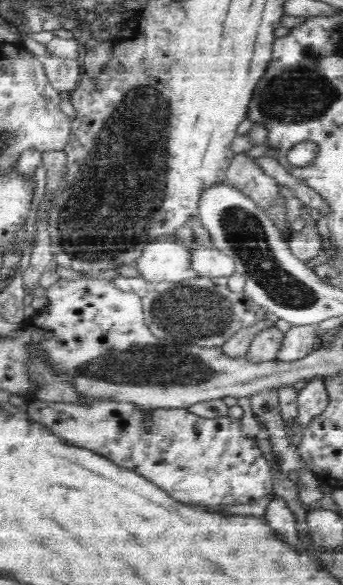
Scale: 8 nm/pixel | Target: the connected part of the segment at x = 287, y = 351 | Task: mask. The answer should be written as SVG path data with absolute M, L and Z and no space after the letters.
M315 324L293 325L286 333L277 358L292 361L304 357L320 343L318 329Z

